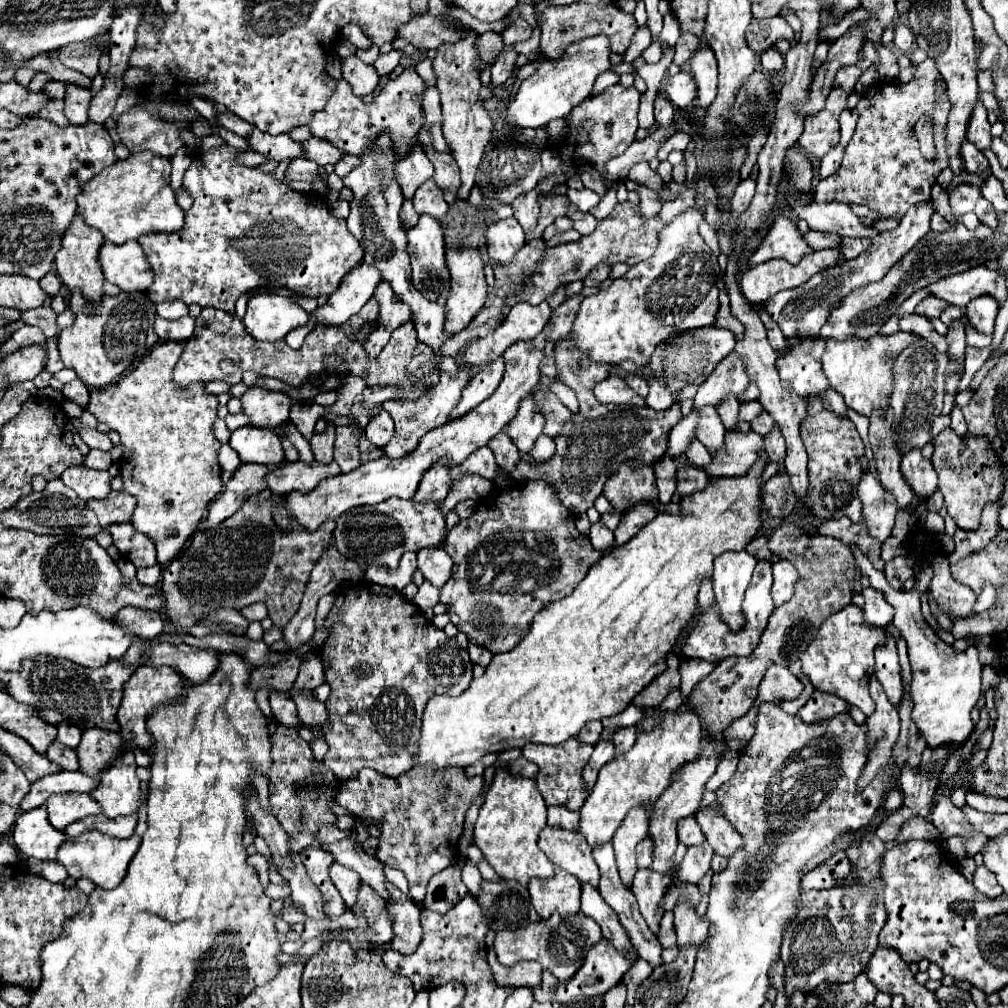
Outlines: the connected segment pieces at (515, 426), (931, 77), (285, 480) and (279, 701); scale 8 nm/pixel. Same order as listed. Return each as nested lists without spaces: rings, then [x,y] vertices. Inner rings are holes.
[[[529,396],[521,402],[517,416],[509,422],[507,434],[511,436],[511,440],[515,442],[519,452],[529,454],[533,450],[535,440],[541,436],[543,426],[545,426],[545,418],[543,418],[543,414],[535,414],[535,404]]]
[[[927,58],[916,67],[915,76],[908,82],[909,84],[901,84],[901,82],[877,82],[877,84],[873,84],[861,96],[861,100],[859,100],[859,104],[855,108],[859,112],[857,128],[853,132],[853,138],[851,138],[849,146],[845,148],[845,156],[843,156],[843,162],[841,162],[839,170],[817,184],[813,198],[817,202],[839,200],[839,202],[863,204],[863,206],[869,206],[871,210],[875,210],[877,214],[881,214],[885,218],[905,216],[907,210],[913,208],[913,206],[931,204],[931,186],[935,184],[939,172],[949,166],[949,154],[947,154],[947,116],[951,112],[951,102],[947,98],[947,92],[937,94],[939,78],[941,78],[941,74],[939,74],[935,62],[931,58]],[[921,116],[929,116],[933,120],[933,136],[935,136],[935,152],[937,152],[937,156],[933,160],[927,160],[921,154],[919,140],[915,136],[915,124],[919,122]]]
[[[297,460],[297,462],[287,462],[287,466],[283,464],[275,472],[267,474],[265,482],[273,494],[287,494],[287,490],[307,492],[307,490],[313,490],[323,478],[337,476],[339,472],[341,470],[339,466],[335,466],[335,462],[331,462],[329,466],[323,466],[317,462],[307,466]]]
[[[275,692],[275,694],[271,694],[269,702],[271,702],[273,716],[279,724],[283,724],[287,728],[295,728],[295,730],[301,728],[301,718],[299,718],[297,706],[289,696],[285,696],[283,692]]]

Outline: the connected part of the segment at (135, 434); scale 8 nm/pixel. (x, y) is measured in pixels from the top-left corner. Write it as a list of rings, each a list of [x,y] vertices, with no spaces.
[[[161,342],[157,344],[143,362],[119,382],[107,386],[107,390],[91,390],[91,400],[87,410],[111,430],[121,436],[125,454],[121,458],[121,478],[123,490],[137,498],[137,506],[131,518],[135,530],[147,534],[157,548],[157,562],[167,566],[183,548],[193,532],[197,532],[199,522],[207,512],[207,504],[223,490],[221,468],[217,462],[219,440],[213,434],[213,422],[217,420],[217,396],[205,392],[205,384],[191,384],[179,390],[173,382],[173,368],[181,358],[181,342]]]

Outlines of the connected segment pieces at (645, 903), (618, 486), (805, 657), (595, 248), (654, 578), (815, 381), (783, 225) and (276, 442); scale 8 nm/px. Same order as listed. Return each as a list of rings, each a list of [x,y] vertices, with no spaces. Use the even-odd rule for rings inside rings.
[[[651,868],[637,870],[635,880],[633,880],[633,894],[639,902],[639,910],[647,922],[647,926],[657,934],[659,930],[659,902],[663,898],[663,890],[673,884],[673,878],[669,874],[659,874]]]
[[[625,460],[625,462],[621,462],[619,470],[609,476],[609,480],[605,482],[603,494],[615,506],[615,512],[601,515],[603,524],[609,530],[615,530],[619,526],[621,512],[627,510],[627,506],[623,506],[623,500],[619,498],[619,494],[625,494],[625,492],[631,498],[631,502],[639,502],[649,496],[657,498],[657,484],[655,484],[653,466],[637,462],[637,460]]]
[[[855,604],[845,606],[843,610],[831,614],[817,630],[815,638],[809,642],[809,646],[799,654],[799,660],[803,662],[803,672],[813,684],[815,690],[831,692],[849,704],[859,706],[863,712],[871,714],[875,708],[873,698],[869,696],[869,674],[873,672],[875,658],[873,650],[883,642],[885,634],[883,630],[871,630],[863,622],[861,608]]]
[[[629,202],[617,204],[615,210],[611,212],[611,216],[601,220],[593,234],[581,236],[577,242],[567,242],[567,244],[559,244],[555,248],[547,248],[541,262],[539,262],[539,266],[531,274],[531,286],[525,288],[523,294],[507,298],[505,312],[509,312],[509,308],[519,300],[525,300],[529,304],[543,302],[549,294],[555,292],[557,286],[569,284],[573,280],[583,280],[599,264],[627,262],[629,266],[633,266],[633,264],[641,262],[641,260],[647,260],[655,252],[657,234],[659,234],[659,230],[663,226],[665,224],[657,216],[651,218],[651,220],[643,220],[641,214],[639,214],[639,206],[633,206]]]
[[[763,458],[763,462],[759,462],[759,466],[751,468],[751,474],[747,474],[747,478],[719,478],[715,482],[711,482],[711,486],[707,486],[707,490],[703,492],[695,492],[683,498],[683,512],[679,516],[673,514],[659,514],[659,518],[655,518],[653,522],[649,522],[639,534],[635,534],[635,538],[631,538],[625,546],[617,546],[613,548],[609,554],[605,554],[595,566],[591,566],[591,570],[587,572],[587,576],[579,582],[579,586],[573,590],[573,594],[551,602],[549,606],[545,606],[541,612],[535,614],[527,634],[521,638],[521,642],[503,654],[495,654],[491,664],[487,666],[485,674],[481,678],[473,678],[471,686],[459,694],[459,696],[435,696],[427,702],[425,712],[423,712],[423,722],[421,722],[421,738],[417,742],[417,754],[413,756],[415,764],[427,764],[433,762],[437,768],[449,768],[449,766],[469,766],[477,760],[481,760],[485,754],[499,754],[507,748],[523,748],[529,742],[535,744],[561,744],[569,738],[575,738],[587,722],[591,720],[601,720],[607,716],[615,716],[619,712],[625,710],[625,706],[635,698],[635,694],[639,690],[643,690],[655,676],[659,676],[659,672],[665,670],[665,654],[671,650],[673,642],[677,640],[677,636],[689,626],[693,614],[695,614],[695,604],[697,604],[697,592],[699,586],[705,578],[711,576],[711,562],[715,556],[723,554],[725,550],[743,550],[749,540],[755,536],[757,528],[759,528],[759,510],[761,510],[761,472],[763,466],[767,464],[767,458]]]
[[[819,338],[819,342],[799,342],[791,346],[787,354],[777,358],[775,368],[781,380],[789,382],[795,394],[807,398],[829,388],[829,380],[821,364],[823,352],[825,352],[823,338]]]
[[[779,216],[773,226],[767,230],[765,238],[761,240],[759,248],[751,254],[747,266],[757,266],[771,258],[783,258],[791,264],[799,262],[803,254],[809,254],[811,248],[803,242],[797,224]]]
[[[243,426],[231,432],[231,448],[239,454],[243,464],[279,466],[285,462],[281,438],[273,430],[255,430],[255,426]]]

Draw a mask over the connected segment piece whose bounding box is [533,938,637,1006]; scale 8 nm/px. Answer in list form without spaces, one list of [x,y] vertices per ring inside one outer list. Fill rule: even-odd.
[[[601,938],[595,946],[591,946],[583,966],[575,972],[575,976],[571,980],[559,980],[551,972],[545,970],[541,988],[533,992],[535,1000],[537,1002],[559,1002],[559,1004],[567,1006],[567,1004],[583,1000],[585,996],[603,996],[607,990],[617,986],[621,982],[621,978],[625,976],[625,972],[631,968],[631,954],[637,954],[635,946],[631,946],[629,950],[617,950],[607,938]]]

